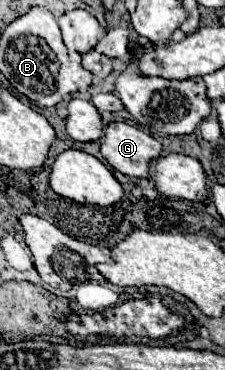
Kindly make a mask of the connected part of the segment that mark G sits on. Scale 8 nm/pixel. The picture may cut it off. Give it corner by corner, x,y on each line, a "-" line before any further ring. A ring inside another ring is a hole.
109,123
101,137
101,155
123,175
147,177
149,161
161,155
161,143
129,123

